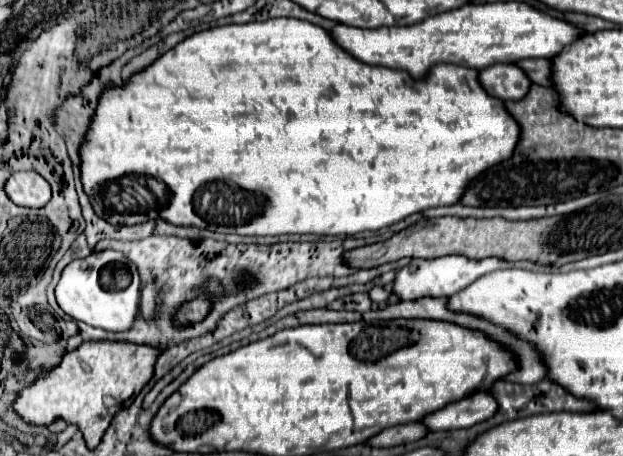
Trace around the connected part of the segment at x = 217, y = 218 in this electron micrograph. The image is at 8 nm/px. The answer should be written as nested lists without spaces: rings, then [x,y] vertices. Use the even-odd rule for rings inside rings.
[[[271,18],[265,22],[219,26],[197,32],[157,58],[147,70],[135,74],[123,88],[107,92],[109,94],[99,98],[99,110],[95,112],[91,134],[87,134],[87,146],[83,146],[83,188],[95,212],[111,224],[139,224],[151,218],[163,218],[179,226],[197,226],[243,236],[351,236],[365,230],[381,230],[411,214],[457,204],[467,186],[483,170],[511,158],[521,134],[515,118],[507,114],[503,100],[487,94],[479,84],[477,70],[441,62],[435,64],[425,78],[415,80],[405,70],[359,62],[333,40],[331,32],[299,18]],[[157,180],[163,182],[167,190],[157,190]]]

